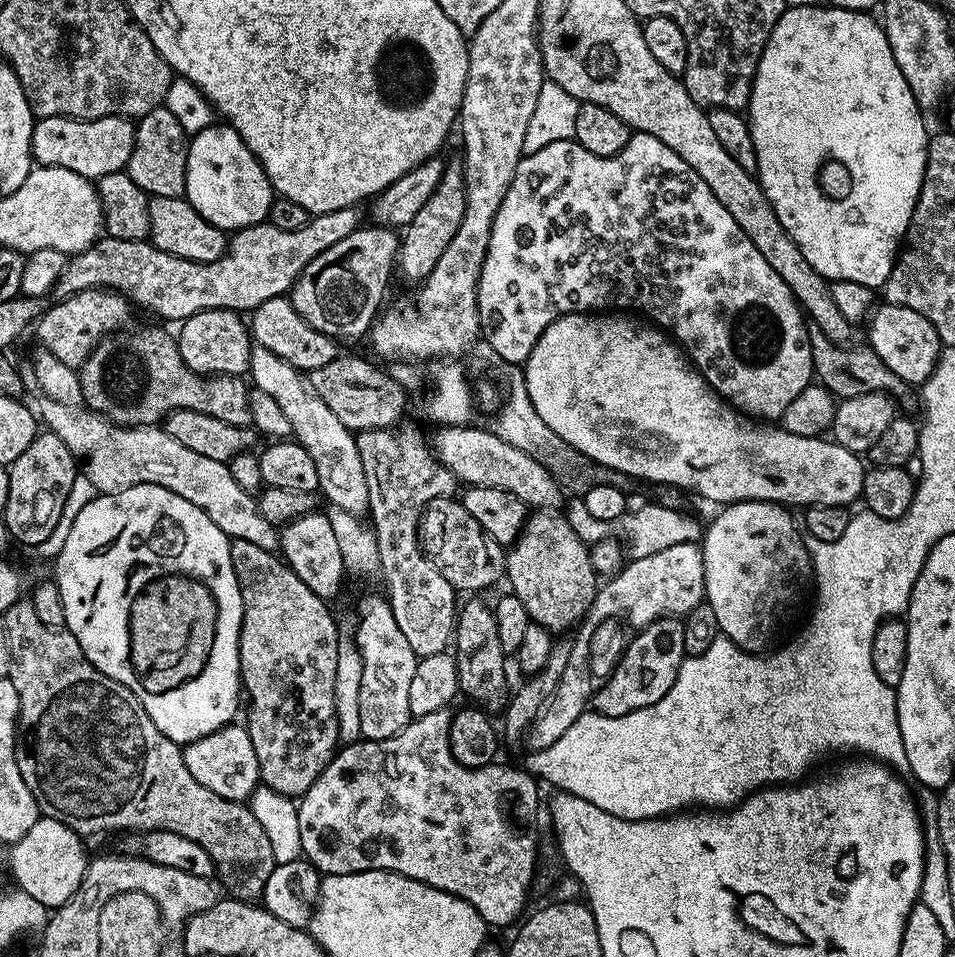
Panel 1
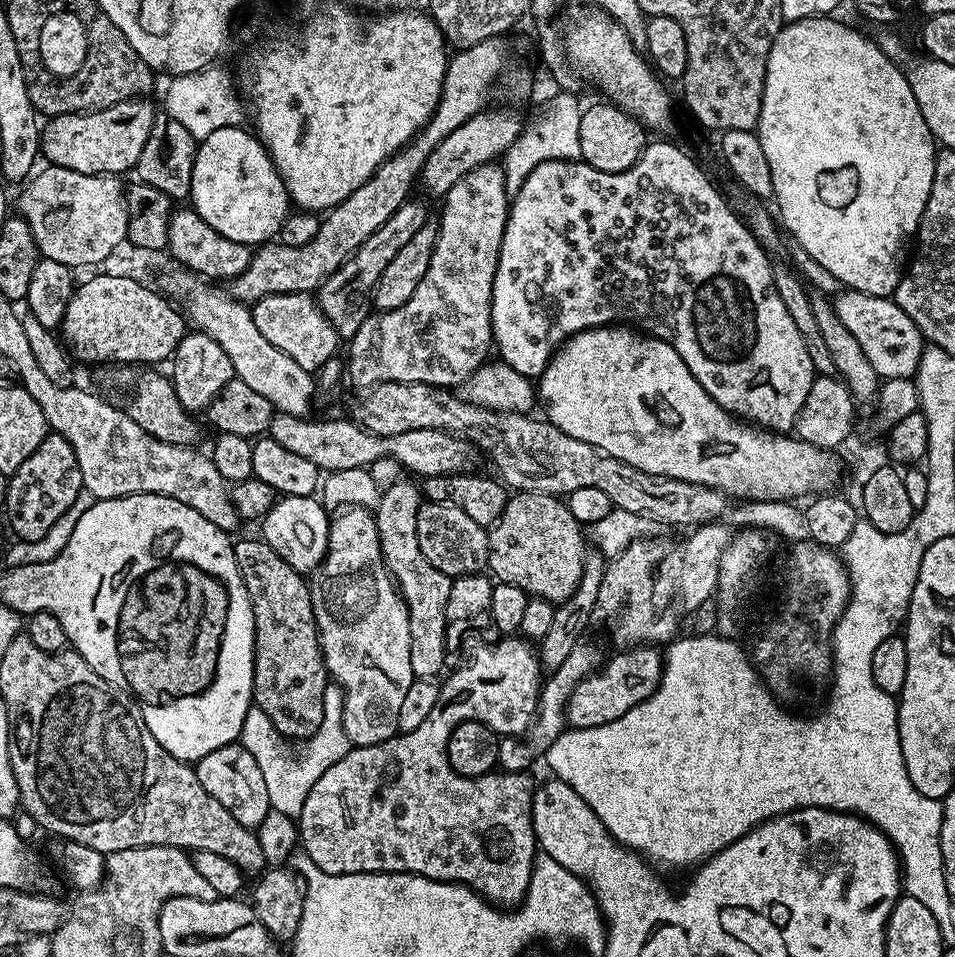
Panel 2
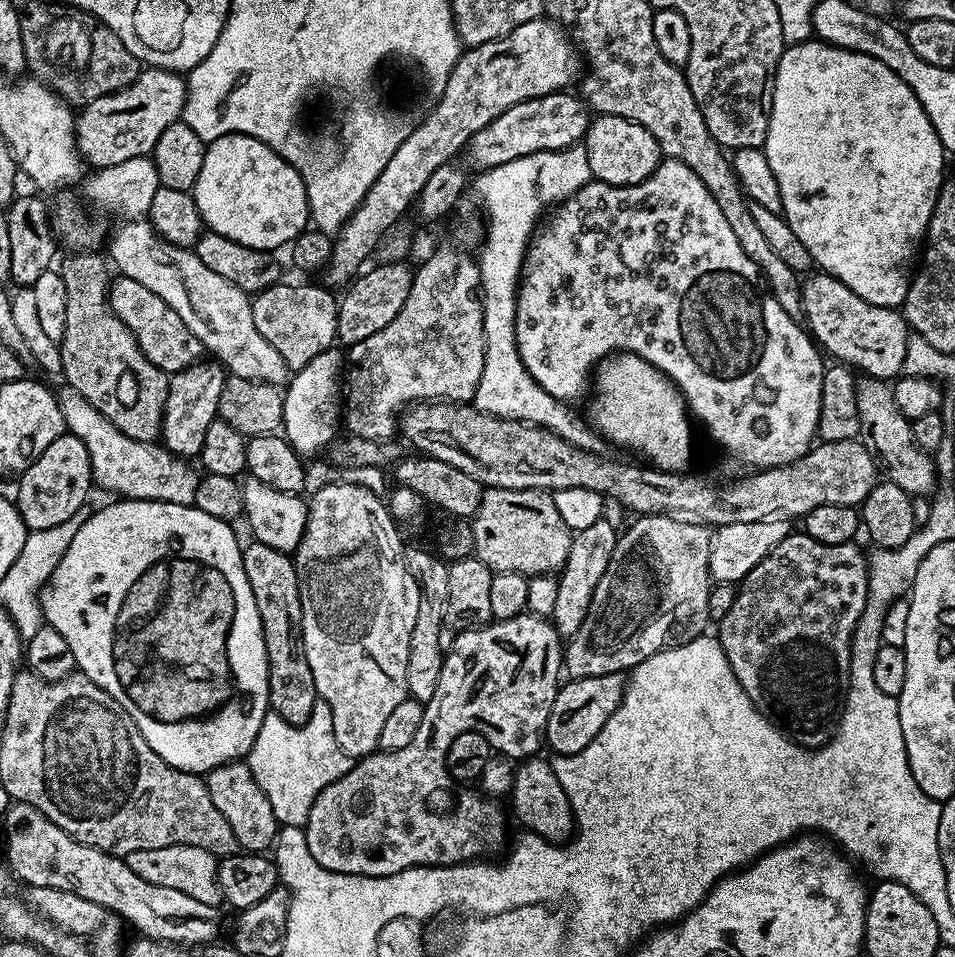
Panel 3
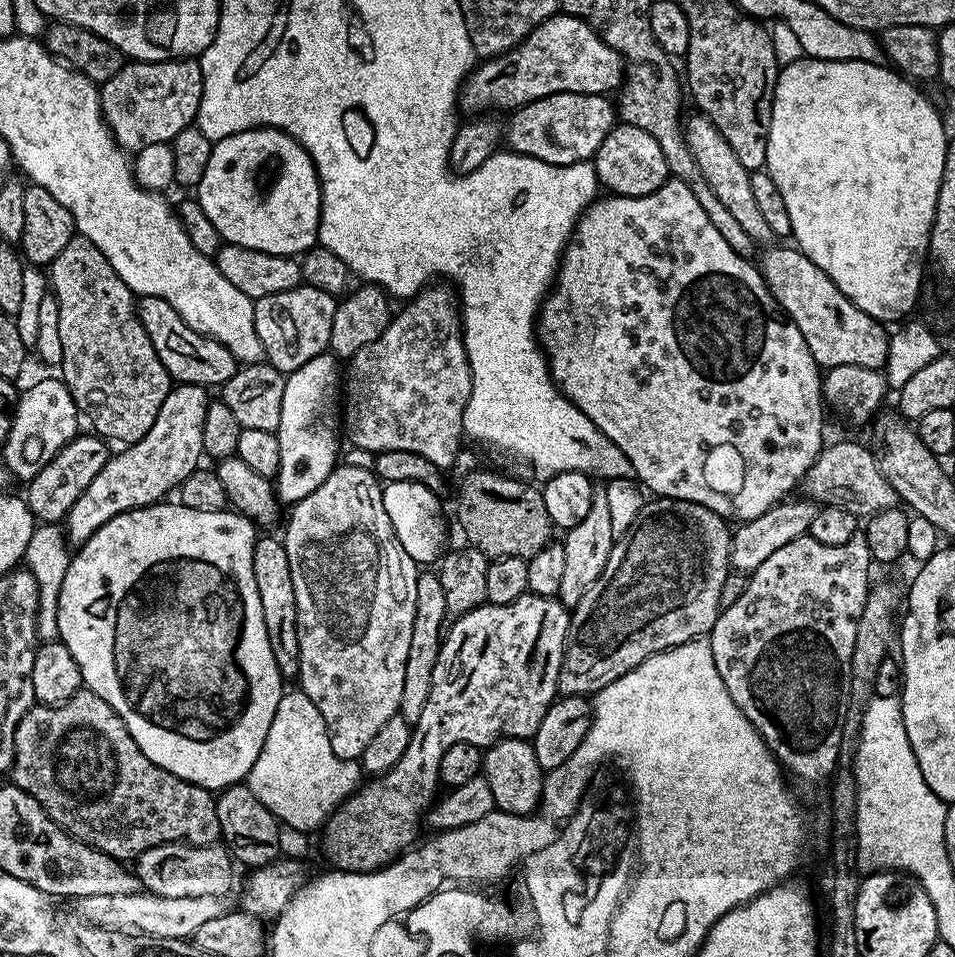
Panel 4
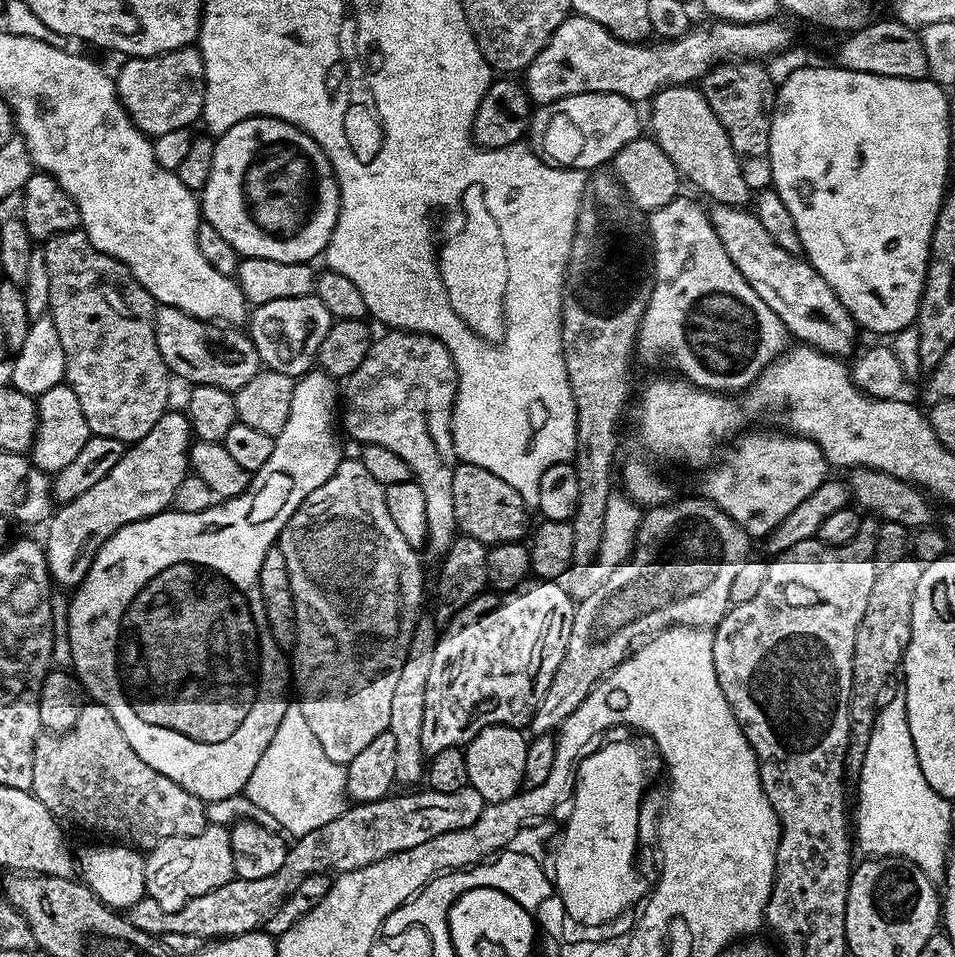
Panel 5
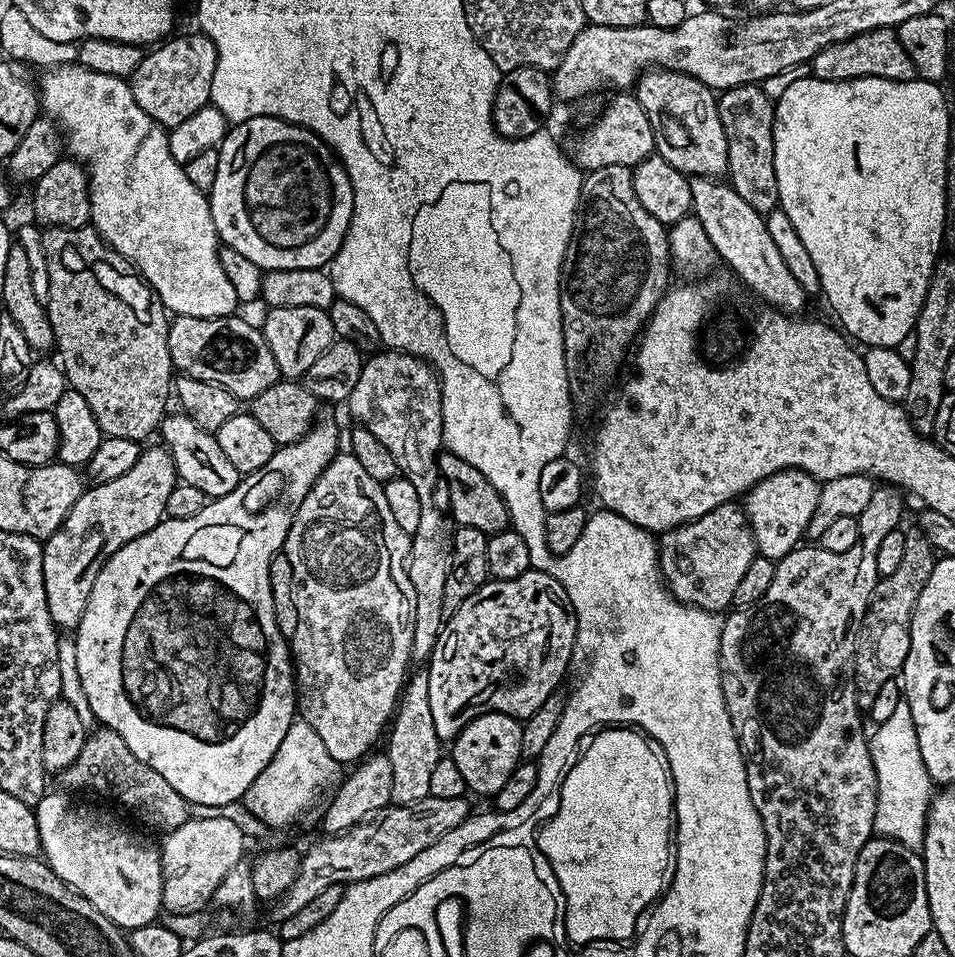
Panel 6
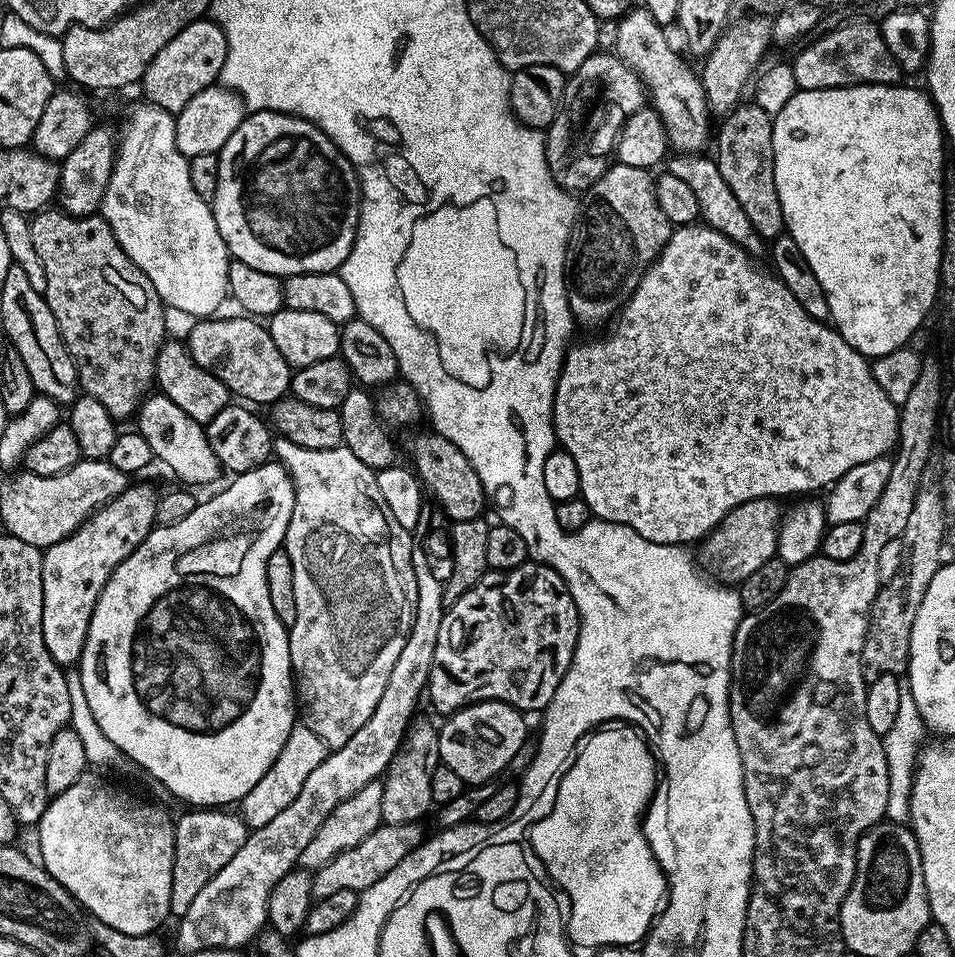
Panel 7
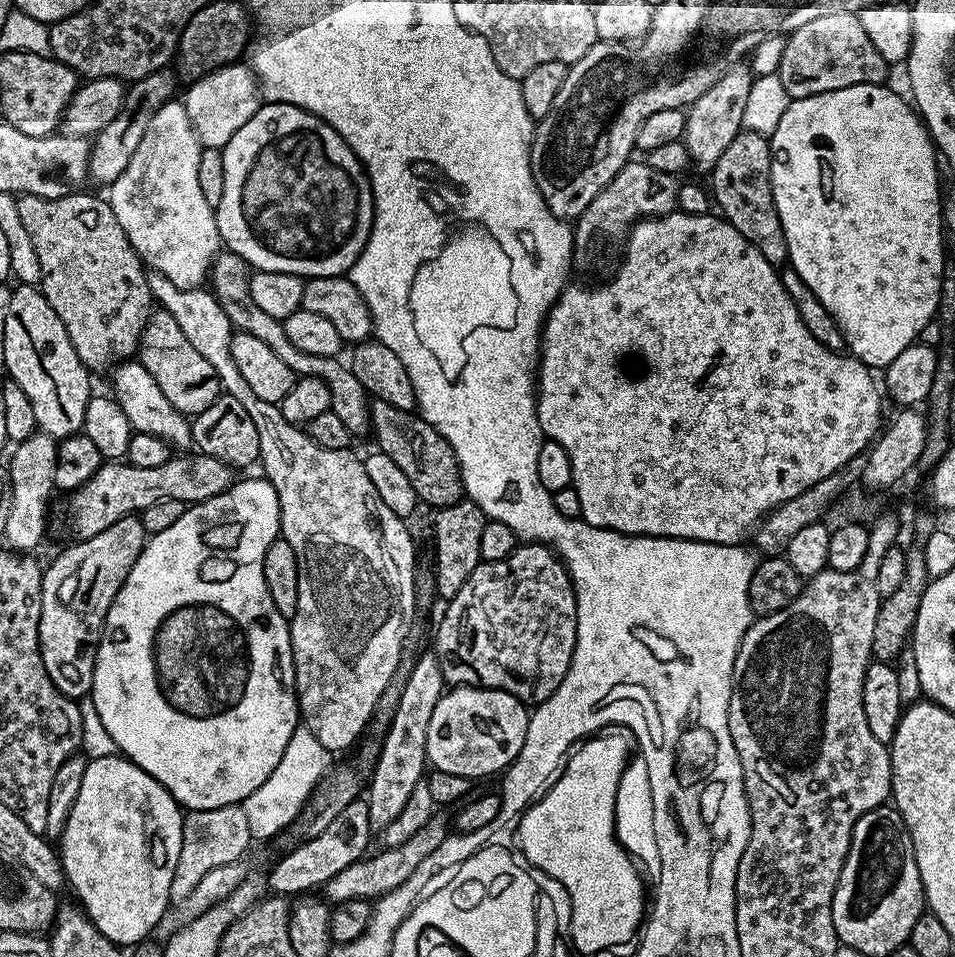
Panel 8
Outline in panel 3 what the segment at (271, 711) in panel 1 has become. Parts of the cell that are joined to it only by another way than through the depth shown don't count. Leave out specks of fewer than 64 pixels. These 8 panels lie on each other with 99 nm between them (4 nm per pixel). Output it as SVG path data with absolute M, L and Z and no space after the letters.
M249 542L243 545L242 551L246 578L250 582L250 590L258 606L262 634L266 642L268 702L271 711L277 712L291 724L304 724L310 718L318 697L314 686L314 674L310 674L304 643L300 640L302 602L296 565L289 553L274 550L274 546Z

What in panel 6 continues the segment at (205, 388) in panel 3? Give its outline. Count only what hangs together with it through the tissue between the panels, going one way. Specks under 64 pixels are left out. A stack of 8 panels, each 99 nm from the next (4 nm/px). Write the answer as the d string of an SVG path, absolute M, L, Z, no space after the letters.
M145 447L138 462L110 482L93 483L74 502L70 514L54 535L43 541L42 578L46 582L46 606L57 629L75 630L80 625L98 570L126 542L154 530L165 519L170 490L178 483L176 467L167 448Z

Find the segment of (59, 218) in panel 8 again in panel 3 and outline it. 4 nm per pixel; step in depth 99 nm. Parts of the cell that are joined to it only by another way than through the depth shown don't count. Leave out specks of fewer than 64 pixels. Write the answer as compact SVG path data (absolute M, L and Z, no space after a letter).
M76 250L59 265L62 282L66 282L66 334L62 338L62 376L67 387L75 390L98 414L102 414L122 434L135 440L155 441L161 435L164 426L164 399L168 393L166 374L146 358L138 346L134 334L118 318L110 303L109 265L96 250Z

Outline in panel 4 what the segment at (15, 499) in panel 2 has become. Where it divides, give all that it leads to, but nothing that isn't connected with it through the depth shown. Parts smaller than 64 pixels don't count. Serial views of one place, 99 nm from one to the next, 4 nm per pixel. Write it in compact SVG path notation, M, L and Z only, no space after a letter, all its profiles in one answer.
M78 434L69 444L62 446L62 450L58 450L58 454L54 454L54 458L42 470L38 470L35 478L27 481L28 508L37 521L45 524L63 521L67 517L70 506L74 506L74 502L78 502L82 490L86 490L86 486L90 486L90 482L94 482L98 470L102 470L102 466L106 466L110 455L109 441L95 434L84 435Z

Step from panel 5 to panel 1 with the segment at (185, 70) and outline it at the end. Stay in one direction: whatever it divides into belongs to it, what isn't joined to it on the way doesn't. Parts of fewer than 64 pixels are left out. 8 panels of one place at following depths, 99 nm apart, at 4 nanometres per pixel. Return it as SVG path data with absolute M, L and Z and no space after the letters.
M68 116L37 119L32 139L32 159L42 168L65 168L95 182L101 176L123 172L134 150L136 125L127 116L107 116L97 120L71 120Z

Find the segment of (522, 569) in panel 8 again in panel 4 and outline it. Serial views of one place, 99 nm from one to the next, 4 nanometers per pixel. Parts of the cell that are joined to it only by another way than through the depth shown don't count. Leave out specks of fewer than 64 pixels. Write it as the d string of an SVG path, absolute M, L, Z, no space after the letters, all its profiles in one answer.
M531 594L519 596L514 602L510 602L509 604L490 604L485 602L481 604L480 607L467 612L466 615L451 621L450 627L447 629L446 635L443 637L440 645L438 662L434 662L430 698L426 698L426 706L422 706L422 714L412 729L410 746L406 746L406 754L402 754L402 758L388 772L381 772L375 778L369 779L372 780L369 784L367 784L367 782L361 783L359 788L332 812L323 825L324 852L336 863L333 865L335 865L339 871L374 872L377 868L385 868L386 865L397 860L400 856L404 855L405 852L409 851L409 849L421 839L420 822L422 826L422 821L425 819L426 813L437 799L438 792L436 792L436 788L439 789L441 787L440 763L442 762L442 754L446 754L446 750L450 750L450 746L454 746L458 742L473 742L474 734L472 734L472 724L492 724L499 716L504 715L512 716L512 720L516 724L535 726L542 722L546 710L558 696L556 683L558 682L558 670L564 661L564 645L568 642L569 623L569 609L565 608L559 599L551 596L533 596Z

